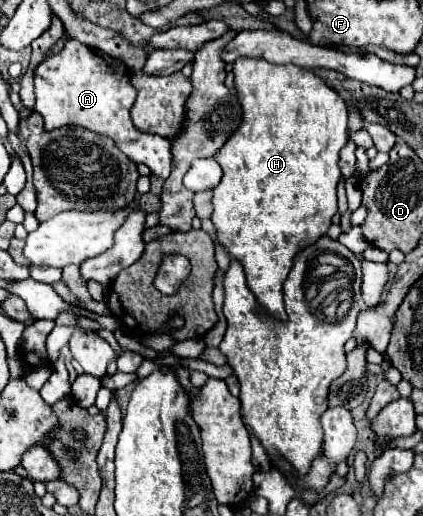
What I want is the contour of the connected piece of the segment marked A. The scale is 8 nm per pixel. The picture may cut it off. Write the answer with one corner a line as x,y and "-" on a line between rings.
66,40
64,48
54,54
52,58
44,60
38,68
36,68
36,76
34,76
34,86
36,86
36,106
34,110
38,114
42,114
44,118
44,128
46,130
54,130
60,126
84,126
88,130
94,130
98,134
110,136
116,146
136,164
146,164
152,174
162,179
167,179
168,174
172,172
172,142
158,136
158,134
144,134
140,132
132,120
130,120
130,108
134,104
136,98
136,90
130,84
130,70
126,68
126,64
122,60
110,58
108,54
102,54
102,50
96,48
88,48
76,40

